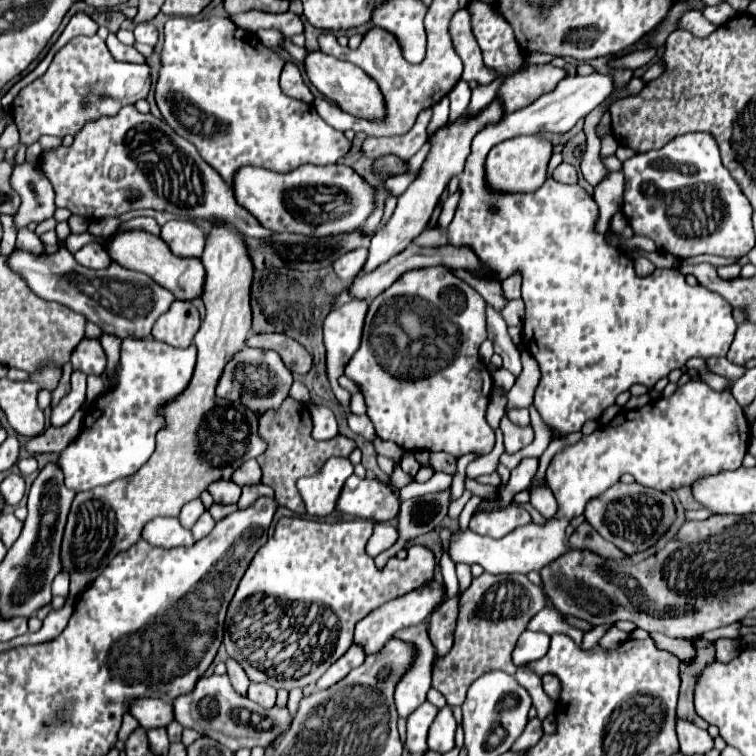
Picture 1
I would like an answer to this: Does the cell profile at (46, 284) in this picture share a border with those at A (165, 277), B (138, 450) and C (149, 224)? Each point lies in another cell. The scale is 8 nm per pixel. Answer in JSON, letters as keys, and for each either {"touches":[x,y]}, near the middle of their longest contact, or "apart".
{"A":{"touches":[148,277]},"B":{"touches":[135,337]},"C":"apart"}

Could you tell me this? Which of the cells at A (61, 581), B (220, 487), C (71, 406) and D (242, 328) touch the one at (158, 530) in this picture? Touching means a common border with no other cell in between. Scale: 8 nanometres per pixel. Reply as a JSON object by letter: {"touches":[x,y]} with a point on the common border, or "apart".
{"A":"apart","B":"apart","C":"apart","D":{"touches":[153,519]}}

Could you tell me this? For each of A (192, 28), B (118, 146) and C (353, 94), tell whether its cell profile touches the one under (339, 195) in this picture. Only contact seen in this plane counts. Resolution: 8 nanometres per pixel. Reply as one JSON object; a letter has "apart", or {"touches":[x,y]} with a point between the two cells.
{"A":{"touches":[277,171]},"B":{"touches":[249,211]},"C":"apart"}

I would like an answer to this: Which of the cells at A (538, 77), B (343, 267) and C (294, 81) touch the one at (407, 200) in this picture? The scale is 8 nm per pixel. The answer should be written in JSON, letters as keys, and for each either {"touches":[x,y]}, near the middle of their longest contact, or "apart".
{"A":{"touches":[501,104]},"B":{"touches":[365,261]},"C":"apart"}

